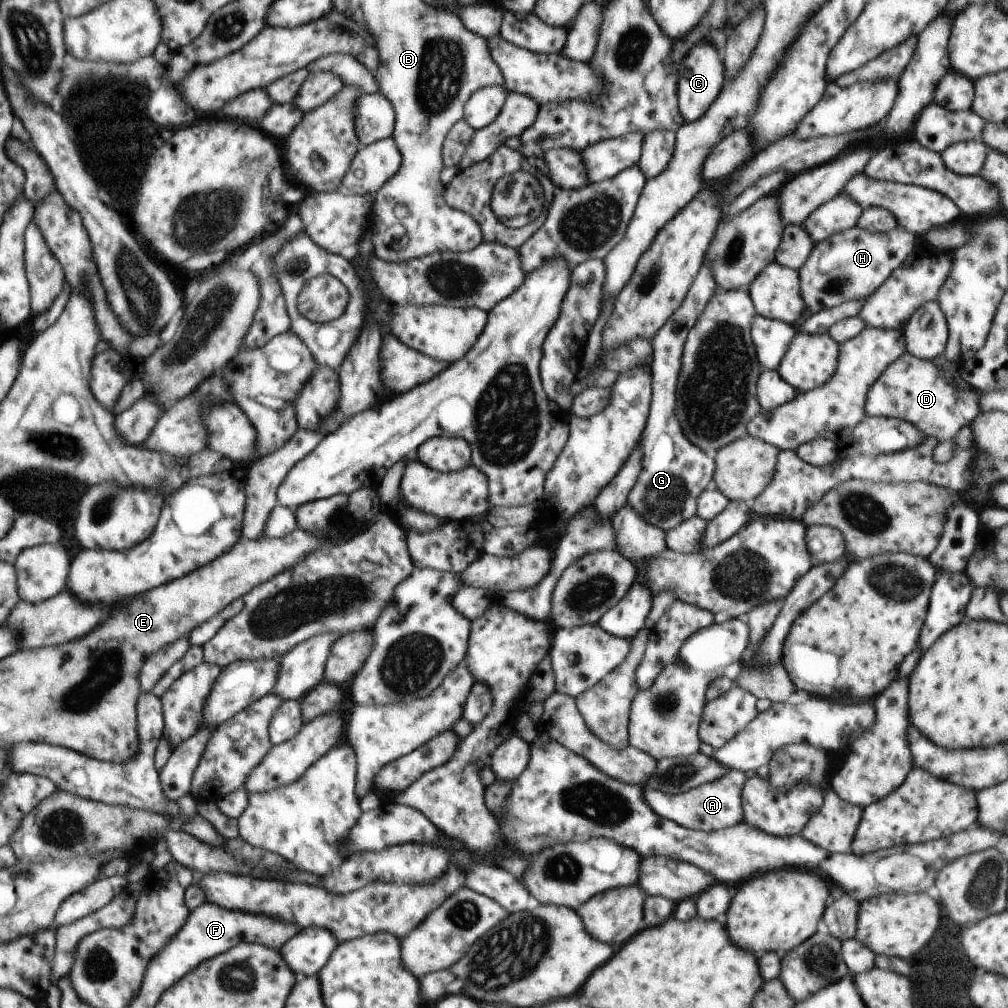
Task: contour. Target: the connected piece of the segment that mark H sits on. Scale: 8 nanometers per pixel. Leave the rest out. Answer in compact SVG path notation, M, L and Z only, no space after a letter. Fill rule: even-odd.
M899 225L886 233L869 232L856 226L816 243L798 271L801 294L808 312L805 311L797 327L822 310L838 307L841 303L862 301L874 295L913 254L919 244L917 236Z

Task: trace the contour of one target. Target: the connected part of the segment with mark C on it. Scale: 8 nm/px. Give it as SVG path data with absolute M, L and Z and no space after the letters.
M704 40L690 50L690 54L682 60L682 64L678 64L676 68L677 74L677 102L681 116L684 116L684 122L691 124L694 120L698 120L700 116L706 114L706 110L710 108L710 104L714 104L714 100L718 98L720 90L722 90L722 82L724 82L724 68L722 62L714 50L711 42Z

